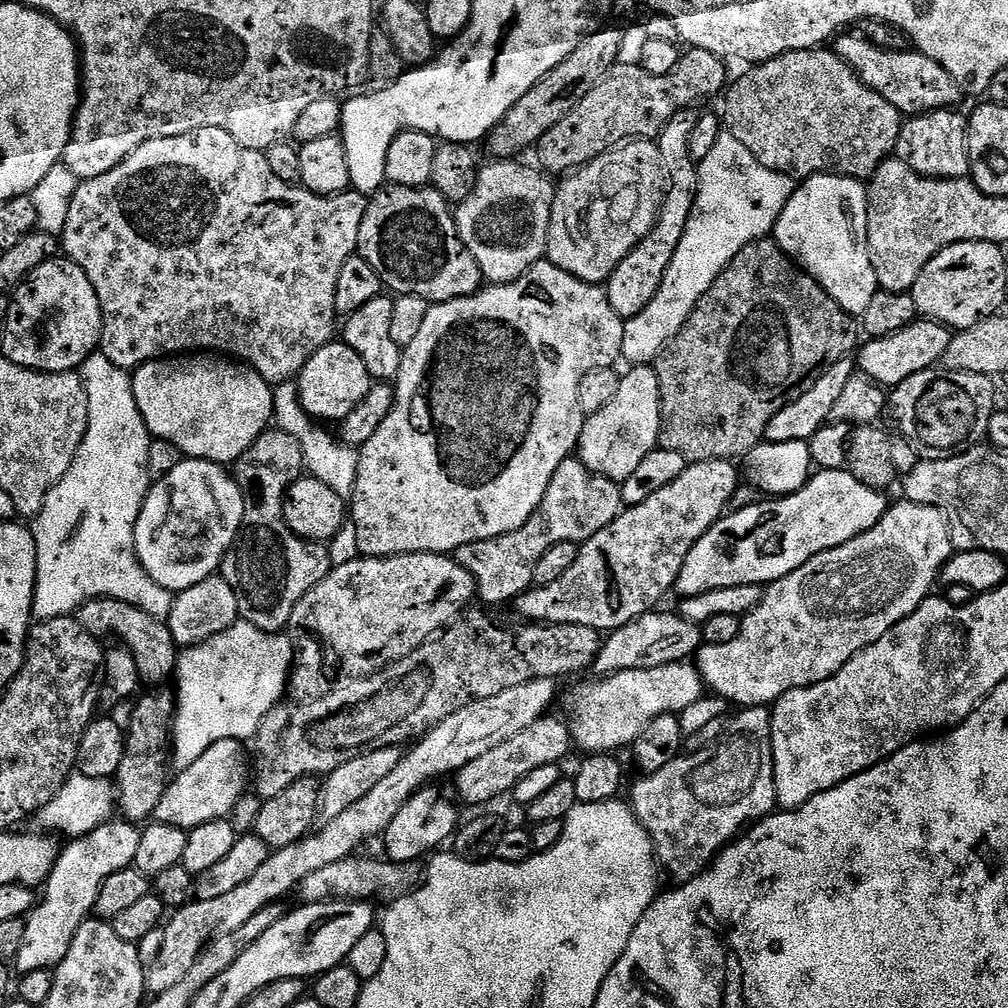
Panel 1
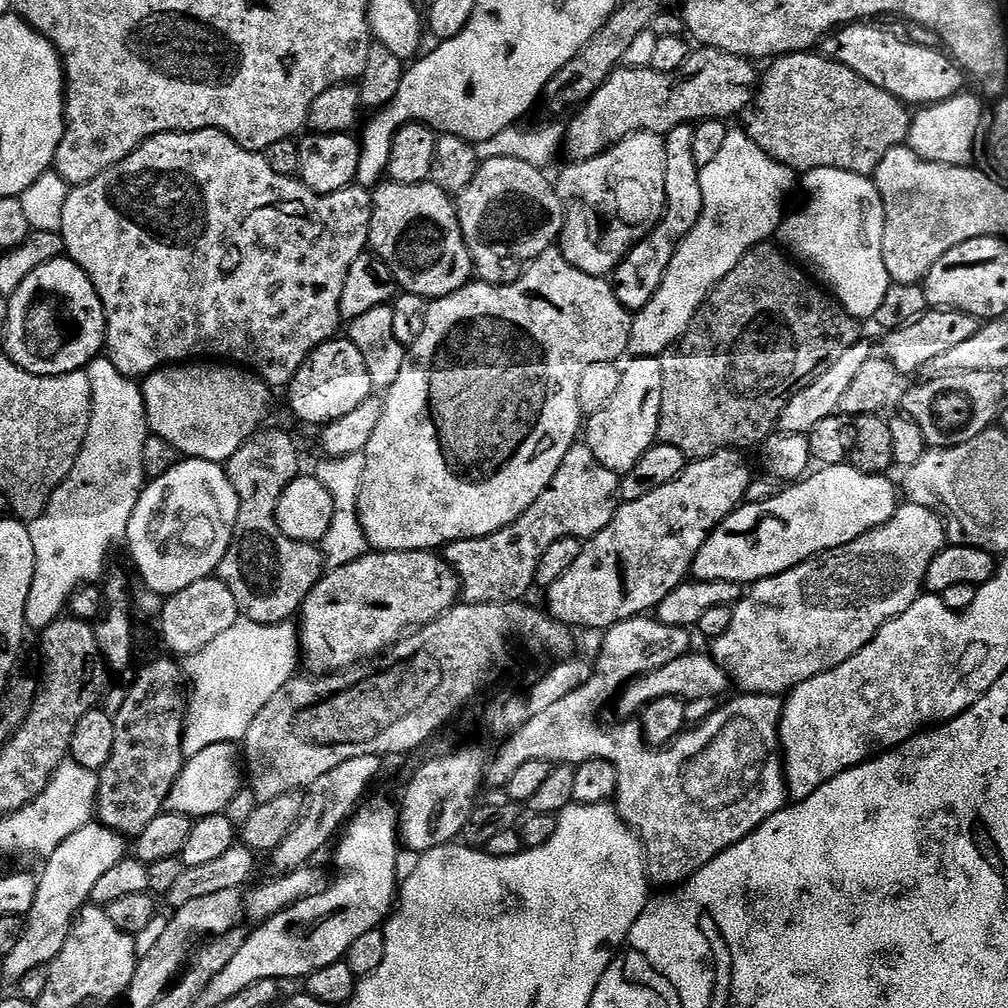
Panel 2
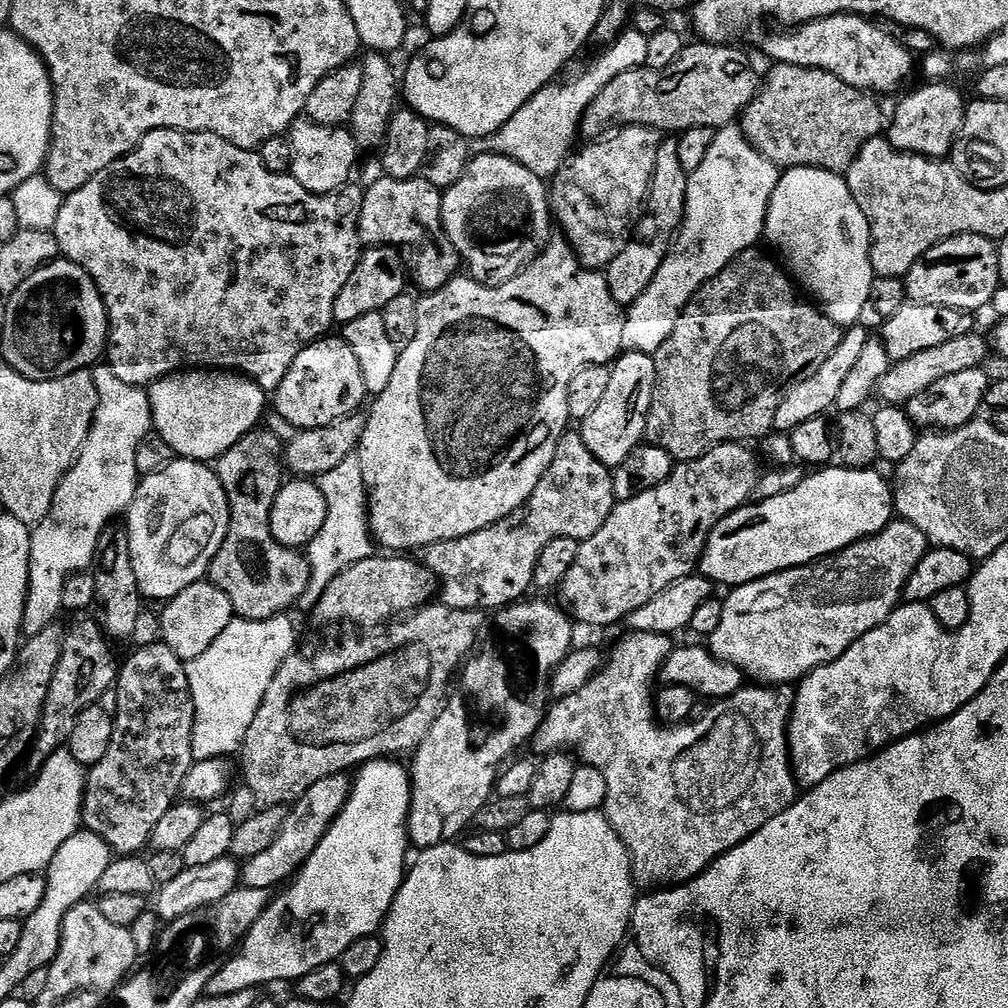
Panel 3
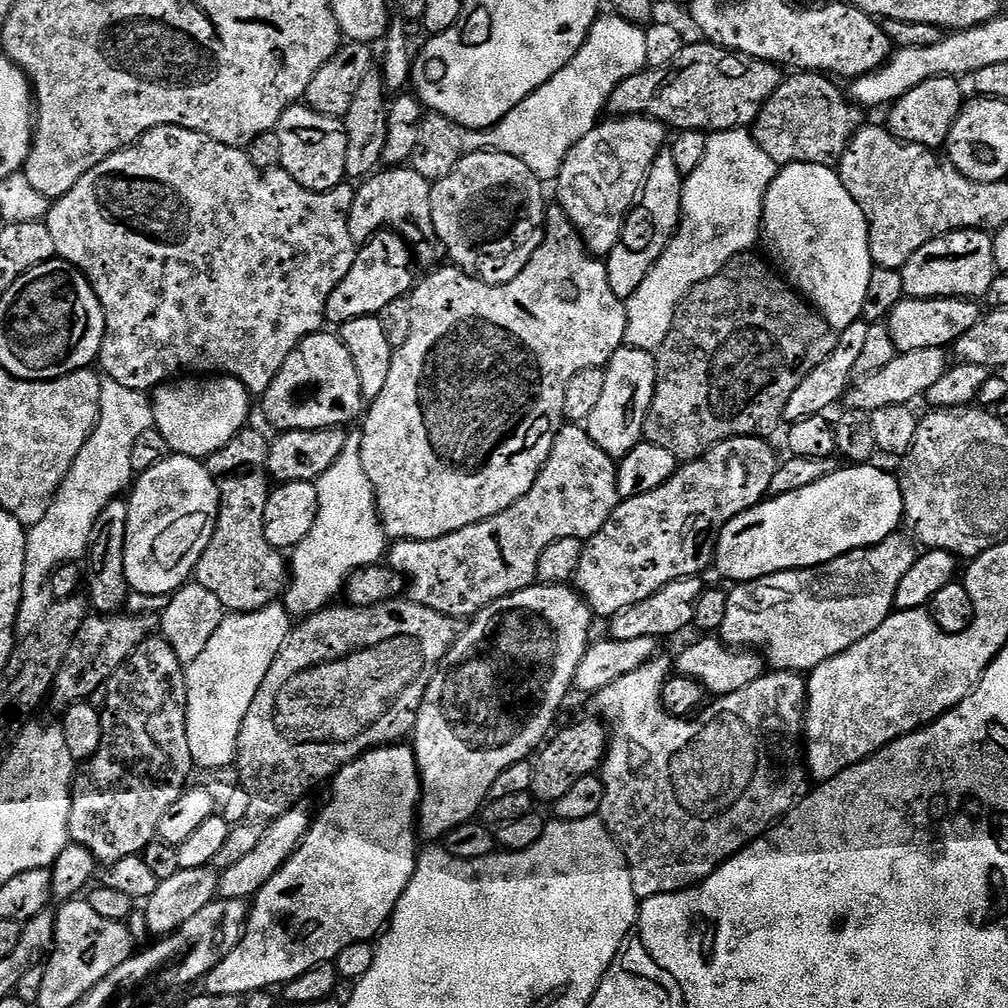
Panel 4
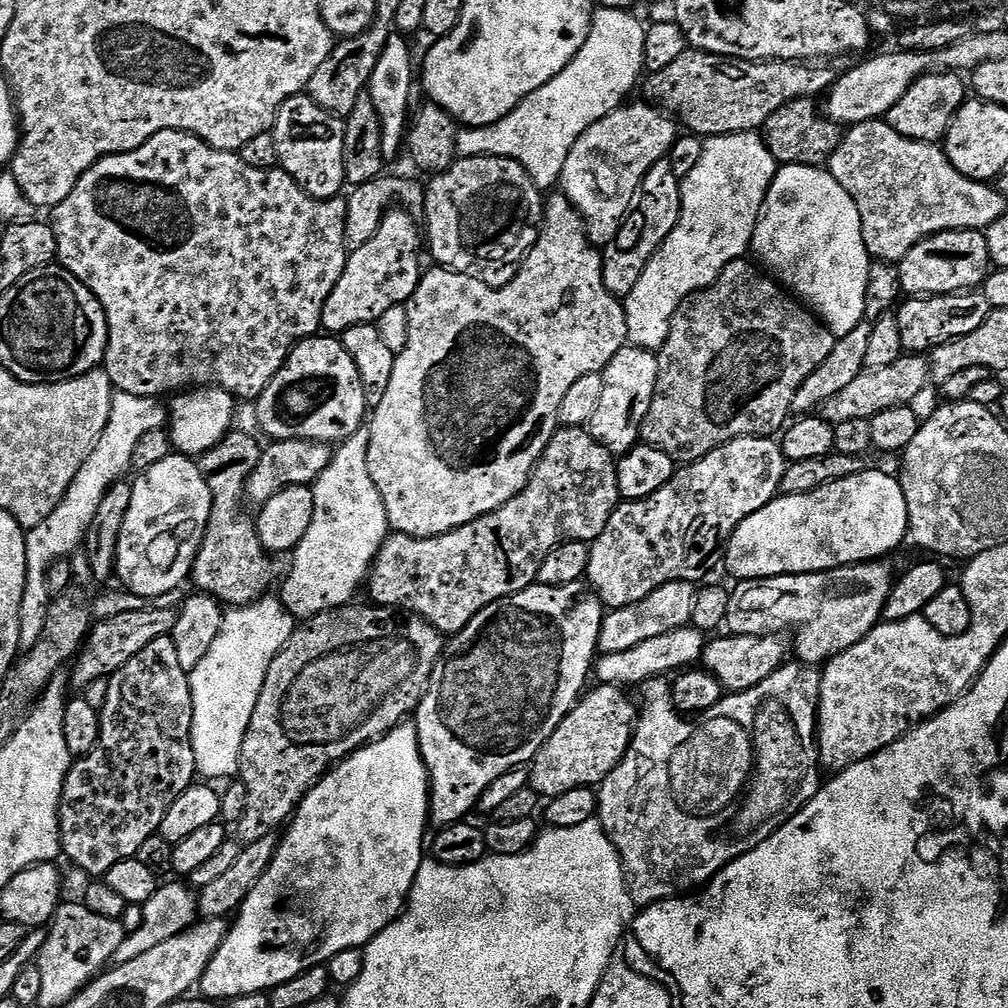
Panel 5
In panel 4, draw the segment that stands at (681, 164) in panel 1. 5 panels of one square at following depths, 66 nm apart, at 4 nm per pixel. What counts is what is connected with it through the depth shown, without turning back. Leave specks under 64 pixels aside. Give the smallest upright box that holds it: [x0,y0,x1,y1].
[606,150,685,302]

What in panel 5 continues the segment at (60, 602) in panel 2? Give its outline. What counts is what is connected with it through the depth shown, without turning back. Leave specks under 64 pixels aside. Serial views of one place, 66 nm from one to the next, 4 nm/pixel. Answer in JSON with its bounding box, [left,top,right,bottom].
[20,391,168,650]

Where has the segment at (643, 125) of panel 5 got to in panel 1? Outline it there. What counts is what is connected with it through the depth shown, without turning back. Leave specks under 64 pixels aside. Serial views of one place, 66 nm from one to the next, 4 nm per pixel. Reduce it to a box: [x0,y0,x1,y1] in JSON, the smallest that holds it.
[546,140,666,285]

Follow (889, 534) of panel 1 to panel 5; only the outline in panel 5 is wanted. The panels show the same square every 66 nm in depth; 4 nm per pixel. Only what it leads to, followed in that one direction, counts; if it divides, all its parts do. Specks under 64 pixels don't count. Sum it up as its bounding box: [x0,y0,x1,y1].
[726,559,894,666]

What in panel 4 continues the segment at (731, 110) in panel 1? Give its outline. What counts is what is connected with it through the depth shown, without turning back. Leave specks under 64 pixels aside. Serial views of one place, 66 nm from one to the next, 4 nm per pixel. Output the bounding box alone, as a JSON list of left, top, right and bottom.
[750,70,862,166]

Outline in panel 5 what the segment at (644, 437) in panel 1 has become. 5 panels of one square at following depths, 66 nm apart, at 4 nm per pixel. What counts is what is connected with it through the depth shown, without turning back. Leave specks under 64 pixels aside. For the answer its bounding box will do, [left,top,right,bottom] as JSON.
[586,346,658,458]

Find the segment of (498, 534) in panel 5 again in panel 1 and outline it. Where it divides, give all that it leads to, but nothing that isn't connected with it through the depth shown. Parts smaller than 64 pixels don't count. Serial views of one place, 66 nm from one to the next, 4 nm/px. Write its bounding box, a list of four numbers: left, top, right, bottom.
[454,458,624,604]

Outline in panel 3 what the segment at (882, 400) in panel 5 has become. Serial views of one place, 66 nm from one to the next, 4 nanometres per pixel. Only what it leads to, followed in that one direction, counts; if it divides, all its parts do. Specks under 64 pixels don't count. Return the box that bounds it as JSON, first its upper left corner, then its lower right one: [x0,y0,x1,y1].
[878,330,990,406]

